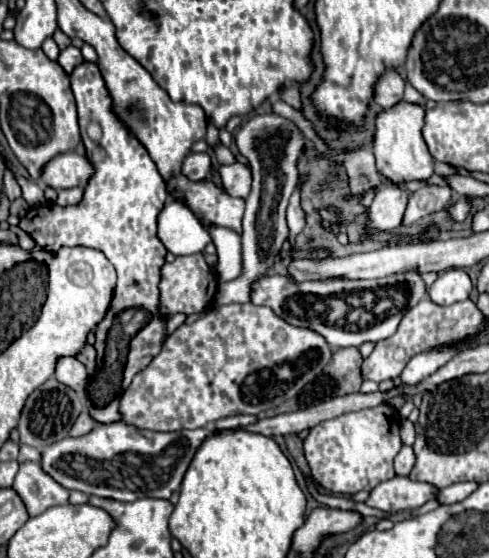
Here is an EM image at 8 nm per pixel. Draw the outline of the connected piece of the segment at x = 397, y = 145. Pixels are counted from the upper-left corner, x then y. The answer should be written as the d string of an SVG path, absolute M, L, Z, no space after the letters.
M400 101L390 109L382 109L376 115L376 135L374 135L374 155L376 167L380 175L392 179L396 185L404 181L424 181L428 179L432 169L432 155L426 149L426 141L422 141L422 121L424 121L424 107L418 103Z

